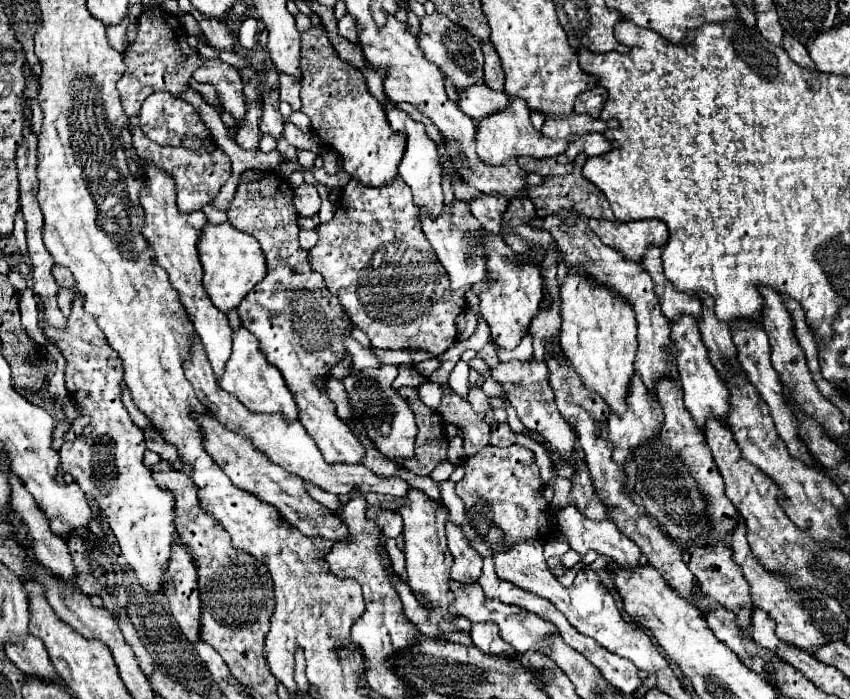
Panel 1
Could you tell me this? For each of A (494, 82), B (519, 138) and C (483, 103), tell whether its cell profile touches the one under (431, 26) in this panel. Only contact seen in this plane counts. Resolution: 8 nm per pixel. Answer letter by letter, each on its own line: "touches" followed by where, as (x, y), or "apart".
A: touches (482, 59)
B: apart
C: touches (470, 86)

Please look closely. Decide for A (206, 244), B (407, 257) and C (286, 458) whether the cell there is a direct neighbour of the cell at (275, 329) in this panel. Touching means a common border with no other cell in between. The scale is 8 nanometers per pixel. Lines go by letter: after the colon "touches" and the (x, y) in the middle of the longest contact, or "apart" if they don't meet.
A: touches (262, 253)
B: touches (328, 290)
C: touches (320, 450)

